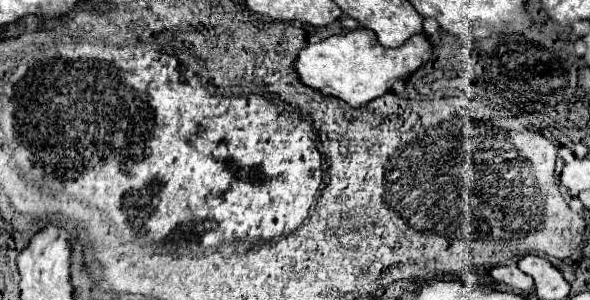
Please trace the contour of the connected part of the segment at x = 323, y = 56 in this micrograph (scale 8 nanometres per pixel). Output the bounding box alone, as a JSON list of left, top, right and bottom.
[295,28,433,106]

